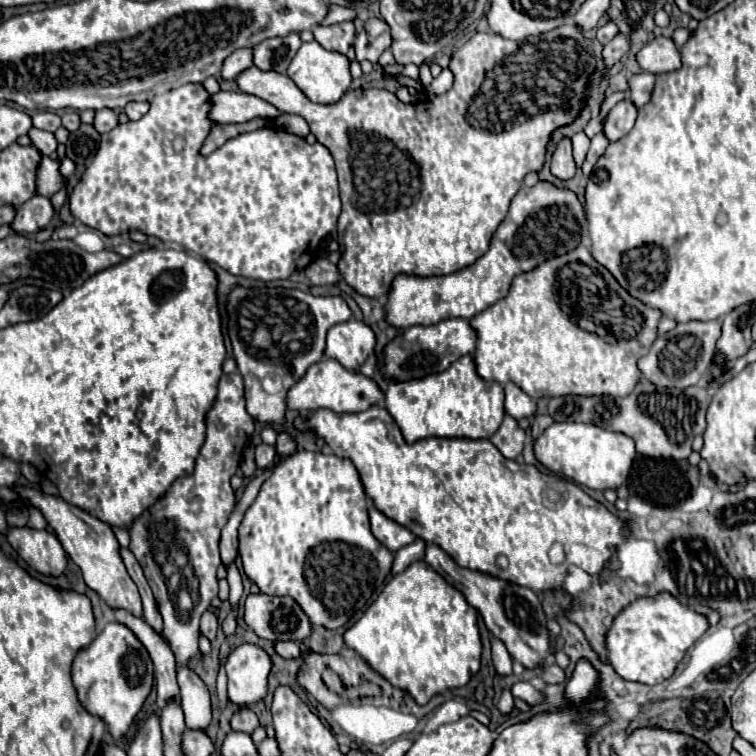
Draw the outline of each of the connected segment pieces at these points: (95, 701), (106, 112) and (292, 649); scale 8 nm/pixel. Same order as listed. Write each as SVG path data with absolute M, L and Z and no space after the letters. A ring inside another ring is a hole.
M108 623L104 631L74 657L72 679L82 707L88 713L100 717L106 723L110 735L120 739L152 691L154 671L148 651L136 639L136 635L132 635L132 631L128 631L128 627L122 623ZM130 659L134 659L134 663L130 663Z
M100 109L96 111L96 119L94 119L94 127L98 133L106 133L112 131L118 125L118 117L112 109Z
M276 641L274 651L284 659L298 659L302 655L298 643L294 643L294 641Z

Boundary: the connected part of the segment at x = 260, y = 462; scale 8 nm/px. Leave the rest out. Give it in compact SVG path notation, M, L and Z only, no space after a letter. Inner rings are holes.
M264 443L258 445L258 447L256 447L256 465L258 465L258 469L270 467L272 461L274 461L274 455L276 455L276 447L264 445Z

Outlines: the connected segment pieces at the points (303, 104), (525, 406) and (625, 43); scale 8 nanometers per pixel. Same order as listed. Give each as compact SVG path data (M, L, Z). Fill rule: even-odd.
M562 25L558 29L552 29L540 37L528 37L524 41L510 41L510 39L502 39L500 35L494 33L476 33L470 41L466 41L462 45L462 49L458 49L450 61L450 71L454 73L454 85L450 91L446 91L444 95L438 95L434 101L420 101L416 105L404 105L394 93L384 91L384 89L350 89L342 95L340 101L336 101L334 105L322 105L322 103L312 103L304 97L304 93L296 87L296 83L288 77L288 75L280 75L276 71L260 71L256 65L244 69L238 77L236 83L240 87L240 91L244 93L252 93L268 103L272 103L278 111L282 113L296 113L300 117L306 119L306 123L310 125L312 133L316 135L316 139L330 149L334 161L336 161L336 171L338 171L338 183L340 183L340 193L342 193L342 213L338 217L338 245L342 251L342 259L338 261L338 273L340 277L360 295L364 297L386 297L390 291L390 285L394 281L396 275L404 273L404 275L418 275L418 277L430 277L430 275L448 275L454 273L462 267L472 265L478 257L482 257L488 251L488 243L492 233L496 231L496 227L500 225L500 221L506 217L508 207L512 197L516 195L516 191L522 185L522 179L526 173L530 171L540 171L544 165L544 153L546 153L546 143L550 139L550 133L564 125L570 123L576 113L578 107L582 107L582 103L586 101L584 89L588 83L588 75L594 71L594 57L592 51L586 49L586 39L582 37L582 33L574 27L574 25Z
M506 383L504 391L506 391L504 409L510 417L522 419L522 417L532 417L536 413L536 403L520 387L516 387L516 383Z
M616 35L610 43L606 43L602 49L602 59L606 69L612 69L628 53L628 49L630 49L630 41L628 37L622 37L622 35Z

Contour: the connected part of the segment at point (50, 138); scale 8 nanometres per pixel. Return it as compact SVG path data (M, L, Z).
M32 127L32 129L28 131L28 137L30 137L32 145L34 145L42 155L52 155L52 153L56 151L56 145L58 145L58 143L56 143L54 133Z

